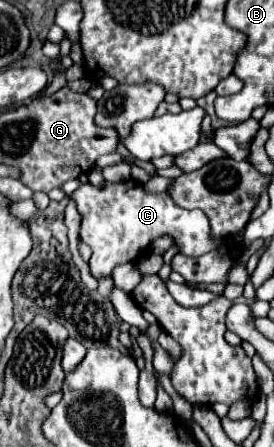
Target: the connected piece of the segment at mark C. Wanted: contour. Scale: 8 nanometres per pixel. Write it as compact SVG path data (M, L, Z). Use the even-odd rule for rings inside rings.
M137 181L123 183L103 183L99 187L81 185L71 199L75 199L79 213L85 217L81 225L81 239L93 251L89 269L93 277L111 275L113 267L119 263L135 261L137 255L147 251L153 239L161 235L171 235L175 245L183 255L199 257L217 249L223 241L213 241L209 233L209 219L201 211L185 211L177 207L167 193L145 193Z

